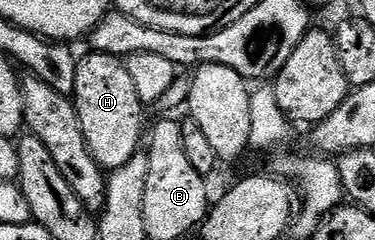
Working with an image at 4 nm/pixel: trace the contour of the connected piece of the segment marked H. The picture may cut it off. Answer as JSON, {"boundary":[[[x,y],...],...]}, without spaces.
{"boundary":[[[99,51],[83,54],[78,60],[72,98],[90,155],[110,173],[128,165],[132,157],[139,154],[141,147],[138,146],[141,143],[143,146],[142,126],[146,115],[142,112],[144,104],[140,93],[136,93],[136,81],[132,81],[132,73],[128,73],[125,62]]]}

